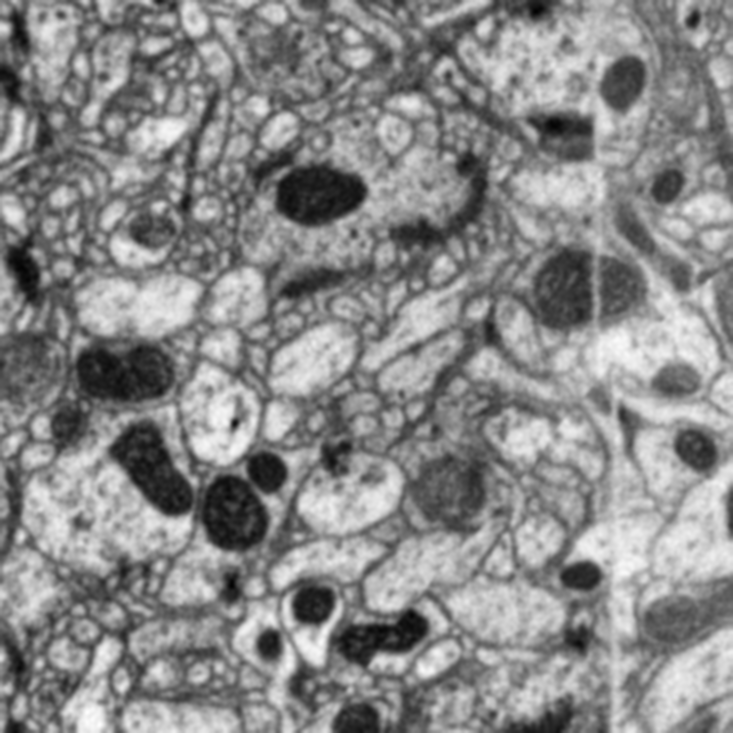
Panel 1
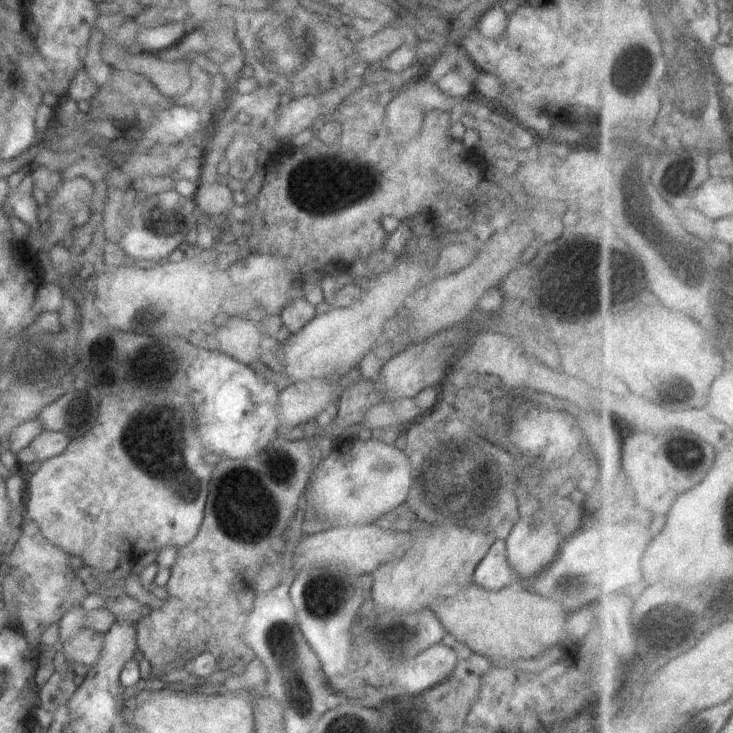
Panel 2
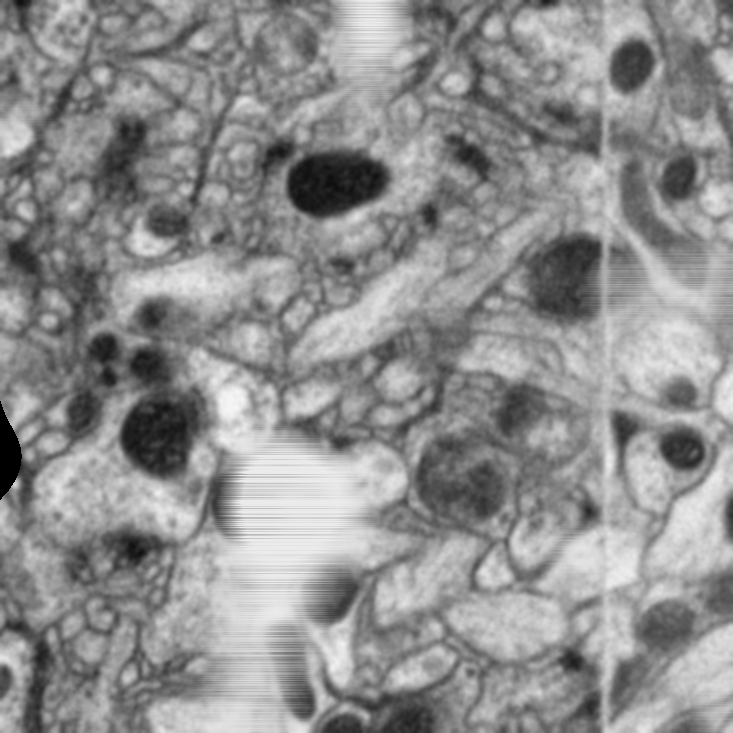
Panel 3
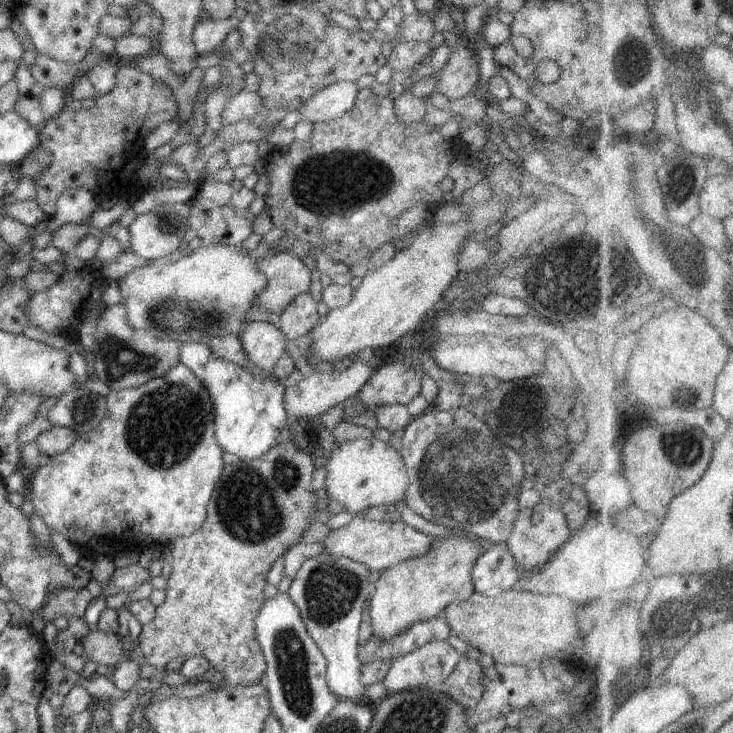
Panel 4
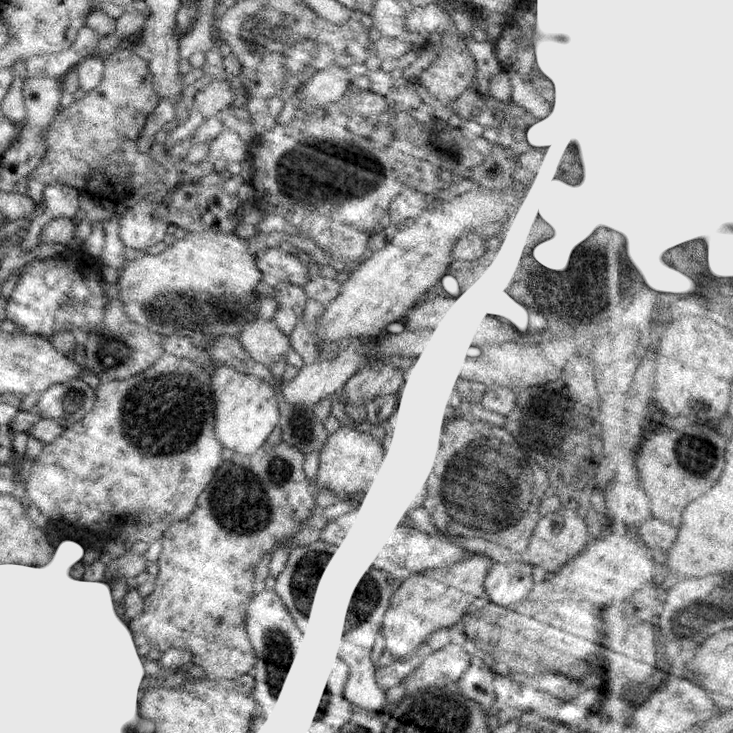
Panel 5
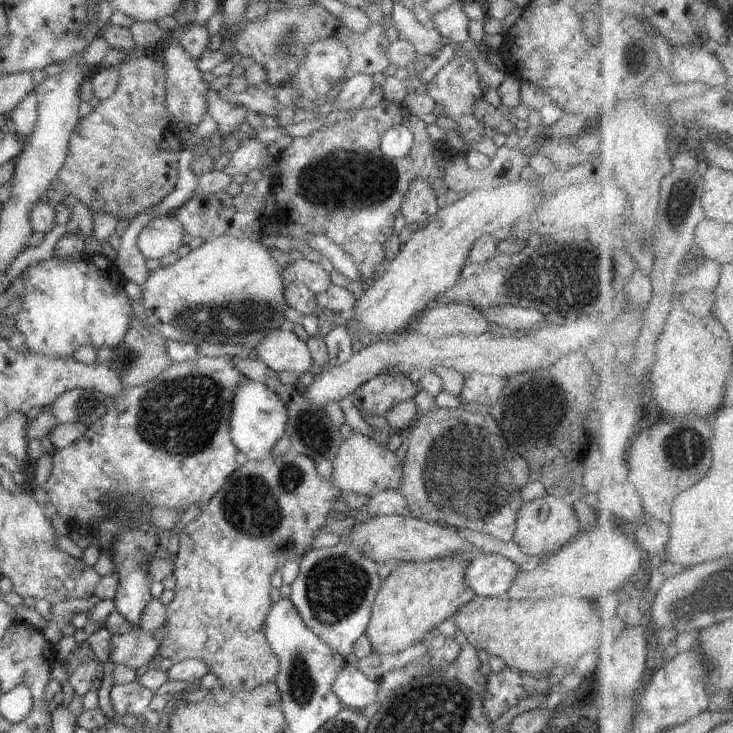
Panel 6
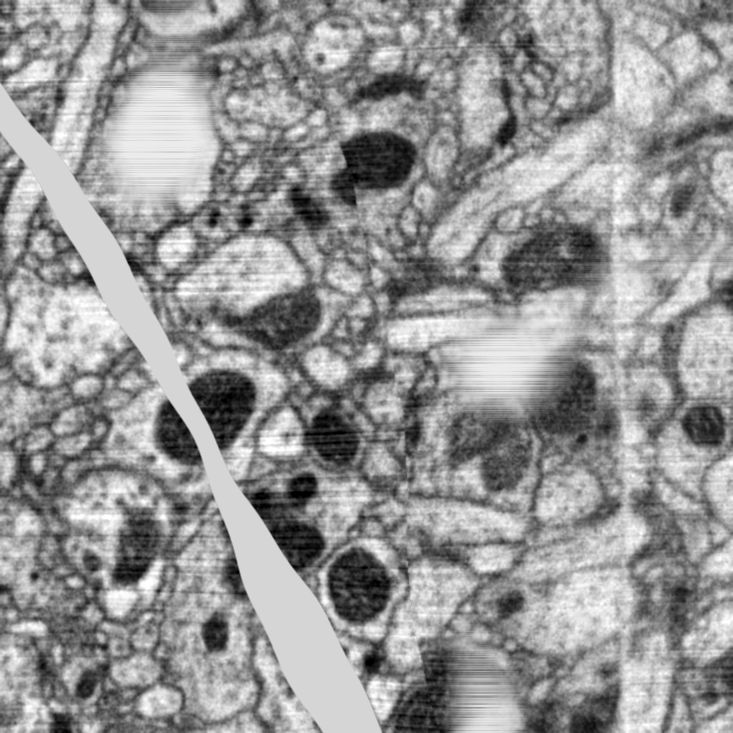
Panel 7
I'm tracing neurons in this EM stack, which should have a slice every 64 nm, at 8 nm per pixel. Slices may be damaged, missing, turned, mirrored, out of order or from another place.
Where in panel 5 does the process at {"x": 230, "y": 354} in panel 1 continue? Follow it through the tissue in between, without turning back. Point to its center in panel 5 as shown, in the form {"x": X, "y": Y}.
{"x": 264, "y": 341}

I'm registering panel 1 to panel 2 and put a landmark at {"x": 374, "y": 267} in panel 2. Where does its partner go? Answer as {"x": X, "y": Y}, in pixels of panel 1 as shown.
{"x": 365, "y": 276}

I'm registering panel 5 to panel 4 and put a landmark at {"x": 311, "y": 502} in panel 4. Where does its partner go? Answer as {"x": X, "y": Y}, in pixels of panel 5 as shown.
{"x": 300, "y": 496}

